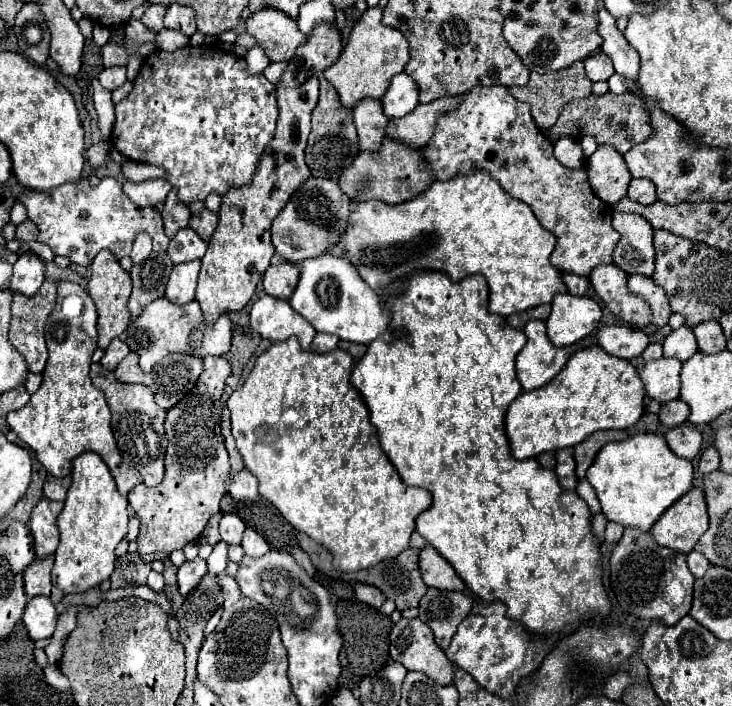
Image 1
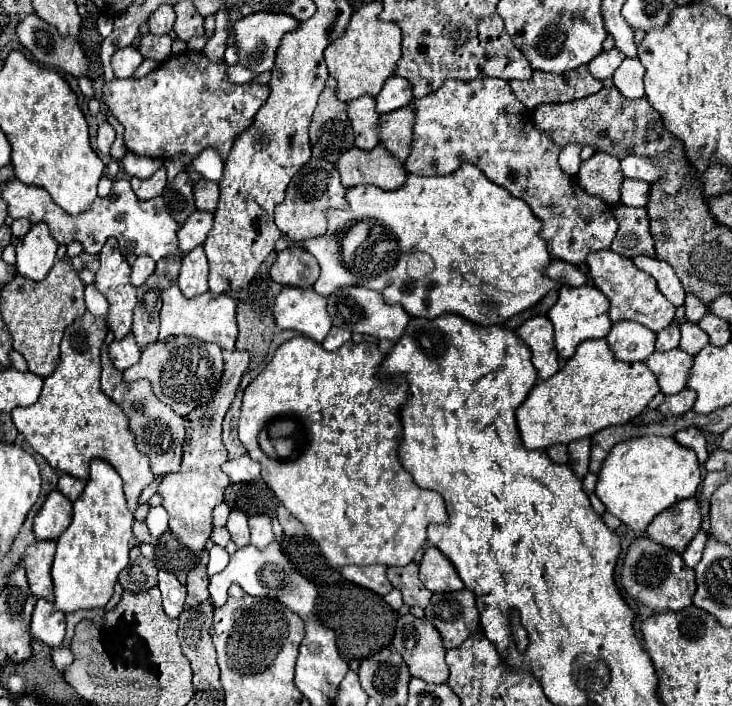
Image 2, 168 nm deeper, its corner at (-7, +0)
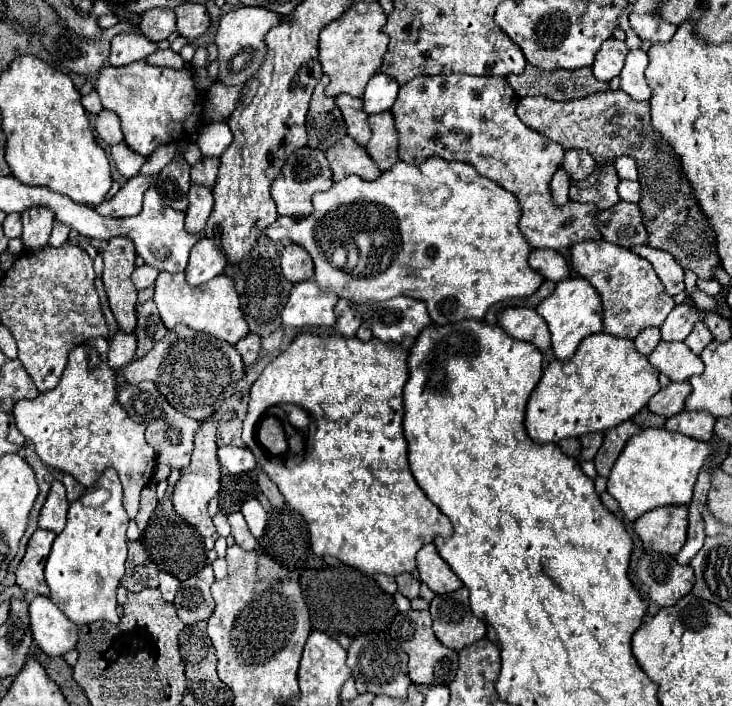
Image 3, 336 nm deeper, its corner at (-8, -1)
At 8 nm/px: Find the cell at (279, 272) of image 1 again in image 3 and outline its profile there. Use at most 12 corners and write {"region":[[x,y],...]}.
{"region":[[296,243],[284,247],[280,267],[292,283],[314,277],[310,253]]}

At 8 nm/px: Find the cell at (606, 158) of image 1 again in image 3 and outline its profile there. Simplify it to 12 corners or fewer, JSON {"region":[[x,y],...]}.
{"region":[[612,163],[600,167],[594,187],[570,187],[570,199],[594,203],[598,211],[620,201],[618,175]]}

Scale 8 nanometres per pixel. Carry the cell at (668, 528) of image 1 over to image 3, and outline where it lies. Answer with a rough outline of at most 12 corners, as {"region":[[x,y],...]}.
{"region":[[656,507],[634,521],[646,551],[676,555],[688,507]]}

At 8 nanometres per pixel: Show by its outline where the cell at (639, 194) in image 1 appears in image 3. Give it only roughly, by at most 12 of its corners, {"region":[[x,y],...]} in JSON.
{"region":[[620,181],[618,195],[624,201],[640,201],[638,181]]}

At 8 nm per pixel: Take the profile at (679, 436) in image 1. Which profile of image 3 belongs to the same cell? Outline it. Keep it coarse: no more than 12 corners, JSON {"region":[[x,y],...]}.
{"region":[[682,411],[666,429],[692,439],[710,441],[714,415]]}

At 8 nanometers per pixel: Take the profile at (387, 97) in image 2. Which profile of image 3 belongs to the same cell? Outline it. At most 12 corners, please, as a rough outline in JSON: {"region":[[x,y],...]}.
{"region":[[376,73],[364,91],[366,113],[384,113],[398,95],[398,83]]}

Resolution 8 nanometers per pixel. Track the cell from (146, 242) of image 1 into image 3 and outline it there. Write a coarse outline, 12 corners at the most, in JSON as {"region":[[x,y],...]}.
{"region":[[142,265],[132,273],[132,283],[140,291],[154,285],[158,271]]}

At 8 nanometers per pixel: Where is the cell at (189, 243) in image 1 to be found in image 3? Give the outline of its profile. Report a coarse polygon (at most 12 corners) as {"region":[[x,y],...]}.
{"region":[[190,185],[186,229],[198,233],[214,207],[212,189]]}

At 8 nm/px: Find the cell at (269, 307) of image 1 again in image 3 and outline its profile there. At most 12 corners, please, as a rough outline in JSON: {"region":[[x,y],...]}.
{"region":[[314,279],[296,283],[288,327],[332,327],[338,297]]}

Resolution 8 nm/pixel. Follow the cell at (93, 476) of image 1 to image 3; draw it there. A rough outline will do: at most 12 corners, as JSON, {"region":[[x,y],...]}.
{"region":[[108,469],[70,505],[44,567],[76,625],[120,621],[128,553]]}

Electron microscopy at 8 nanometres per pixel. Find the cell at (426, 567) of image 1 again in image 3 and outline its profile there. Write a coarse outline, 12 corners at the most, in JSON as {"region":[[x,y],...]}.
{"region":[[434,543],[418,551],[422,583],[452,593],[462,581],[438,555]]}

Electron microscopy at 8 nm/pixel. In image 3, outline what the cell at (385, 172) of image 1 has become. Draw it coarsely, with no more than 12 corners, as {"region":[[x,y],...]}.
{"region":[[348,135],[326,151],[334,181],[352,173],[366,181],[380,169]]}

